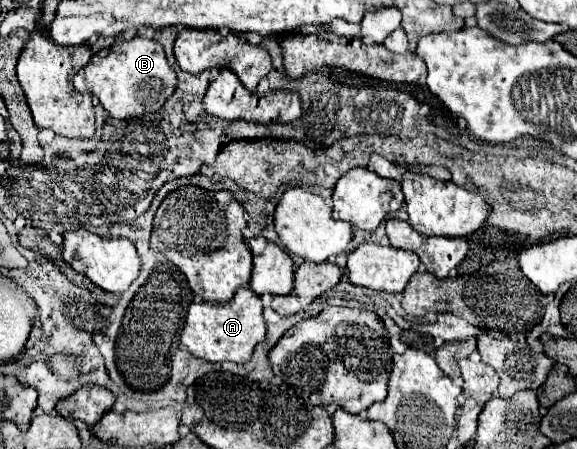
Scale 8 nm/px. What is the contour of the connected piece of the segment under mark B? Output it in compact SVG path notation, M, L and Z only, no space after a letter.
M134 36L132 40L118 40L96 52L90 62L76 72L72 82L76 90L96 96L114 118L130 118L160 110L162 104L174 94L178 78L166 60L162 44Z

